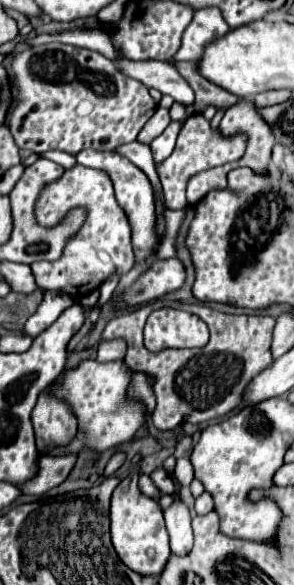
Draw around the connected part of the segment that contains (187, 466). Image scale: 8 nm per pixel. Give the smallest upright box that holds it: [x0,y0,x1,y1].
[175,457,193,513]

